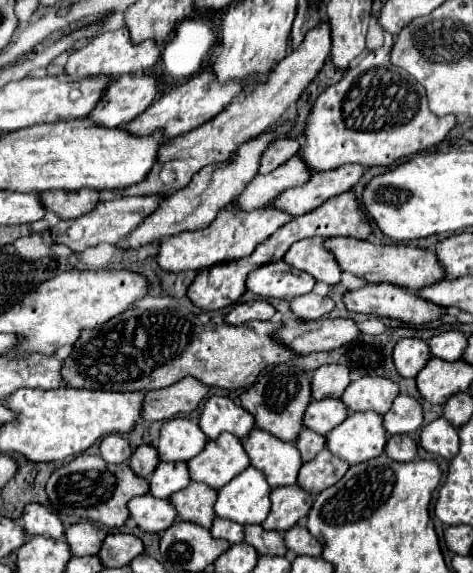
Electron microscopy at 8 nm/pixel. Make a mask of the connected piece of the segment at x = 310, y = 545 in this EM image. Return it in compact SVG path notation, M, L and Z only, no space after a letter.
M294 525L290 531L284 533L284 541L290 553L294 555L320 555L322 553L322 543L310 535L310 531L302 525Z

